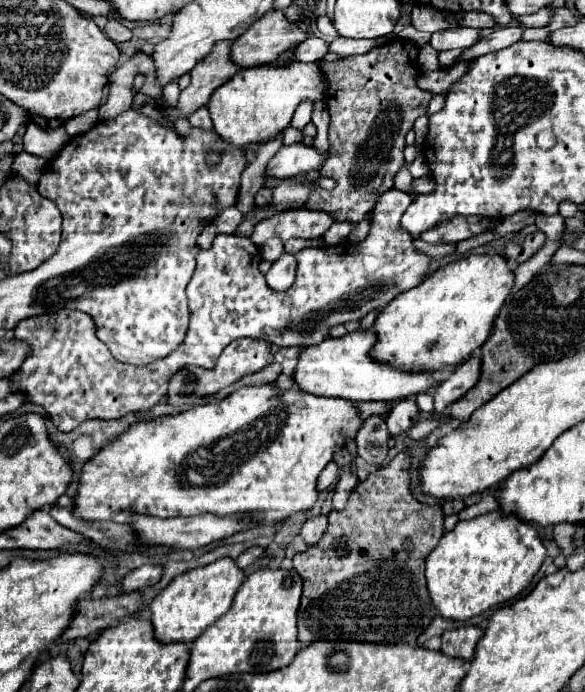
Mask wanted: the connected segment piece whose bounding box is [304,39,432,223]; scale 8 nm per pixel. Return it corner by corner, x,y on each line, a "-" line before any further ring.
392,39
364,55
346,57
332,63
320,61
320,71
324,73
328,83
326,107
330,111
330,157
324,163
322,173
326,173
326,177
332,177
336,181
336,187
332,191
314,187
304,207
310,211
324,211
332,215
334,221
360,223
376,205
378,195
394,187
394,177
404,167
404,137
408,129
412,129
414,121
426,113
432,93
426,93
416,85
416,77
420,75
418,49
406,39

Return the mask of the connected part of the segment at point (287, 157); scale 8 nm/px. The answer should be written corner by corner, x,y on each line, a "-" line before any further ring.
282,145
278,153
266,165
266,177
272,179
288,179
296,175
308,175
322,165
322,155
316,151
314,145

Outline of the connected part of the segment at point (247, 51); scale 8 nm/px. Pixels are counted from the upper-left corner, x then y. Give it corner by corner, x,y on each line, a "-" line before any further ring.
272,9
232,43
230,57
240,69
266,65
304,39
306,33
302,29
290,23
282,11

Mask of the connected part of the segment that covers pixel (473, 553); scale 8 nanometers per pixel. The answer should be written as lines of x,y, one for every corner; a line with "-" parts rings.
492,511
470,521
458,521
426,557
426,581
432,605
444,619
466,621
520,595
538,573
544,557
546,547
536,529
514,515
504,517

